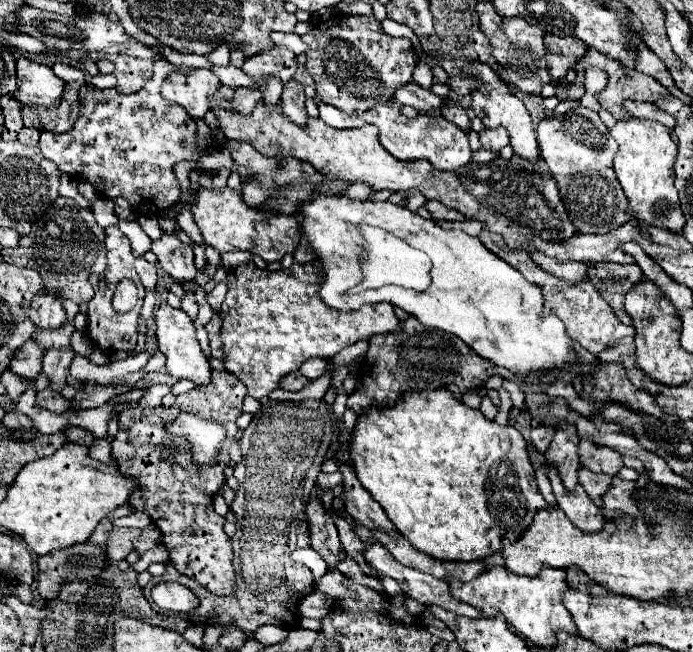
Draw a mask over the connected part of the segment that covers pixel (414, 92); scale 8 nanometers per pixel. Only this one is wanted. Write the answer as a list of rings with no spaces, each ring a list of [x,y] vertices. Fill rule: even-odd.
[[[408,83],[408,85],[404,85],[404,89],[398,89],[396,91],[394,105],[396,107],[410,105],[410,107],[418,109],[420,113],[426,113],[430,109],[442,109],[444,107],[444,101],[442,101],[442,97],[436,97],[432,91],[422,89],[416,83]]]

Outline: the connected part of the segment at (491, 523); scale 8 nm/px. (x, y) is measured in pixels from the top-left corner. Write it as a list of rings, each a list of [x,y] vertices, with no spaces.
[[[446,389],[408,393],[408,397],[404,397],[404,401],[400,401],[400,405],[394,405],[392,409],[384,409],[384,413],[380,413],[380,409],[372,409],[372,413],[368,413],[368,417],[364,417],[364,421],[356,423],[356,427],[354,427],[354,435],[350,441],[350,455],[354,459],[356,477],[360,479],[364,489],[382,505],[382,509],[388,513],[388,517],[392,517],[392,523],[396,525],[396,529],[410,541],[410,545],[414,549],[418,549],[438,561],[482,561],[494,553],[500,553],[504,539],[518,541],[530,527],[534,515],[540,509],[548,507],[548,503],[544,501],[544,497],[538,491],[534,469],[528,459],[526,441],[524,441],[522,433],[518,429],[514,429],[512,425],[500,427],[496,421],[488,421],[478,409],[466,407],[462,401],[458,401]]]

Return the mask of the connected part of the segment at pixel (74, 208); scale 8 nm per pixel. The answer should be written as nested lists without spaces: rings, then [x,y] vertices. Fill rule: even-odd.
[[[58,197],[48,213],[32,225],[32,233],[24,235],[16,249],[2,249],[2,257],[10,265],[36,269],[50,293],[82,305],[94,297],[90,275],[102,275],[106,269],[104,229],[96,223],[90,209],[78,207],[70,197]]]

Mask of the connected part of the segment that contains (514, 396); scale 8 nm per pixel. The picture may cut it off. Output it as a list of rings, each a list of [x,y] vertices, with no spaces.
[[[502,377],[502,387],[510,393],[510,399],[512,399],[512,405],[514,407],[524,407],[524,393],[520,391],[520,387],[514,381]]]

